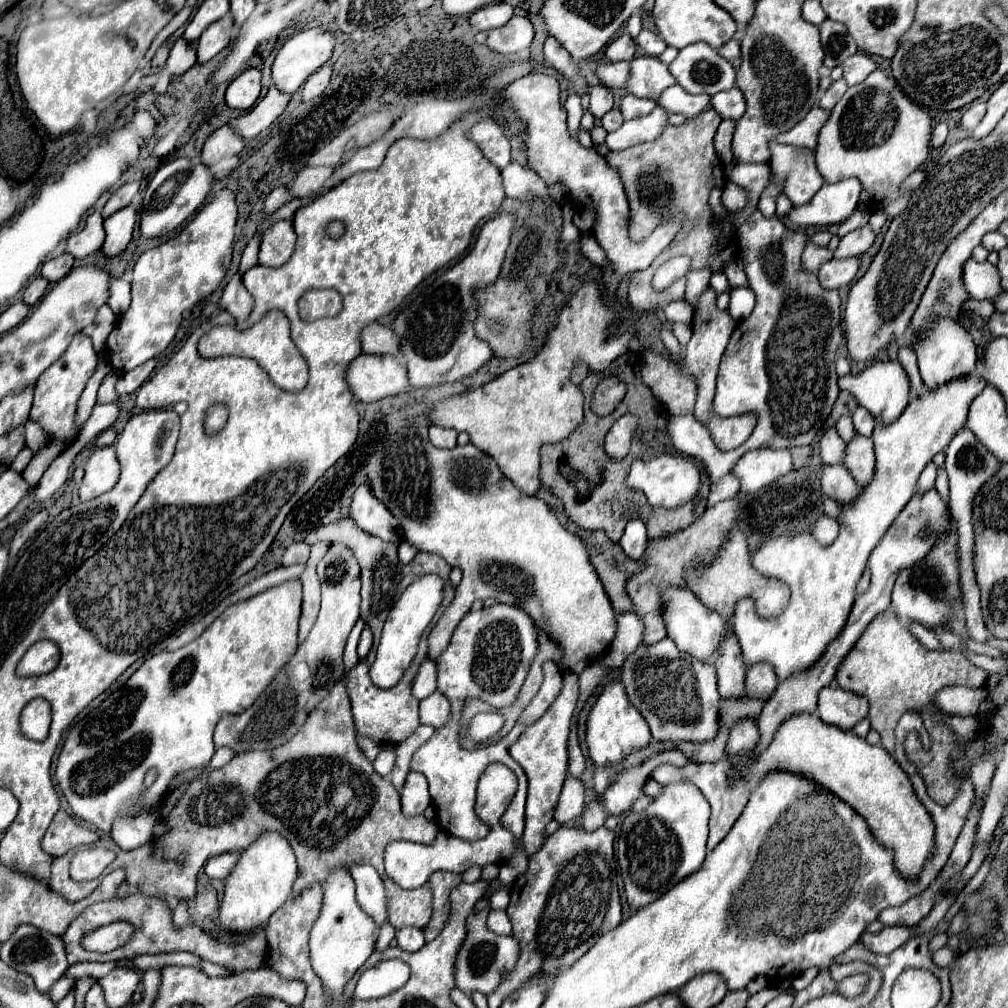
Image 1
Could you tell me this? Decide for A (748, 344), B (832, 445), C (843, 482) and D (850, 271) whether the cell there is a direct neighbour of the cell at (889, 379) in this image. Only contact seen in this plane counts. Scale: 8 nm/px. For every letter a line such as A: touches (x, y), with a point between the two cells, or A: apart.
A: touches (838, 383)
B: apart
C: apart
D: apart

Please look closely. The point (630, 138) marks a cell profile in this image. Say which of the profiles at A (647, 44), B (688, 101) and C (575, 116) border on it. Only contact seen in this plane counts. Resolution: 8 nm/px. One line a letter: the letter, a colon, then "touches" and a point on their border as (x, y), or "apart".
A: apart
B: touches (662, 107)
C: apart

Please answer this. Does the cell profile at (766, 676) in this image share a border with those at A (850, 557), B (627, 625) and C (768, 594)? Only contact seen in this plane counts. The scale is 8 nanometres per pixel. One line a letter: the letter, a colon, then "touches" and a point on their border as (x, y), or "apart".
A: touches (767, 663)
B: apart
C: apart

